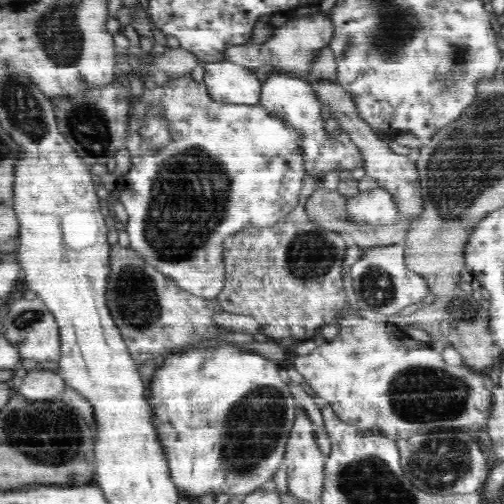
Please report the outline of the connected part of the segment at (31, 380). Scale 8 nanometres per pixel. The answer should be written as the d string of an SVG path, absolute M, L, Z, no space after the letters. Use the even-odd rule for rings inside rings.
M36 368L26 373L16 391L28 400L42 400L60 398L65 388L64 379L56 371Z

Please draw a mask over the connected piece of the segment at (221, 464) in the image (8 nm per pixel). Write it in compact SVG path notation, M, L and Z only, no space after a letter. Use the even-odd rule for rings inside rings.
M230 346L210 348L206 352L180 351L158 363L148 383L148 399L171 479L181 496L229 494L243 497L273 478L285 459L287 438L298 407L288 383L282 378L282 370L260 354Z

